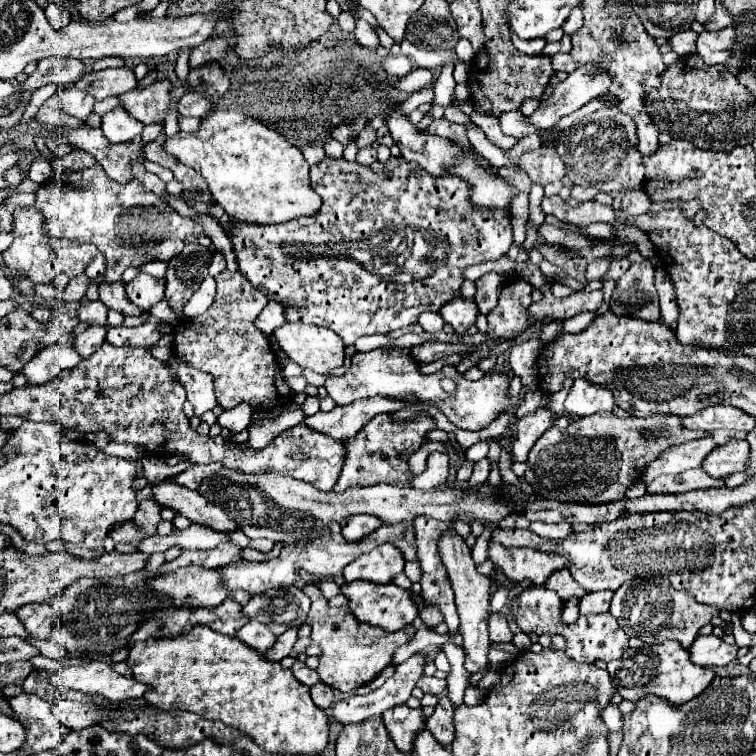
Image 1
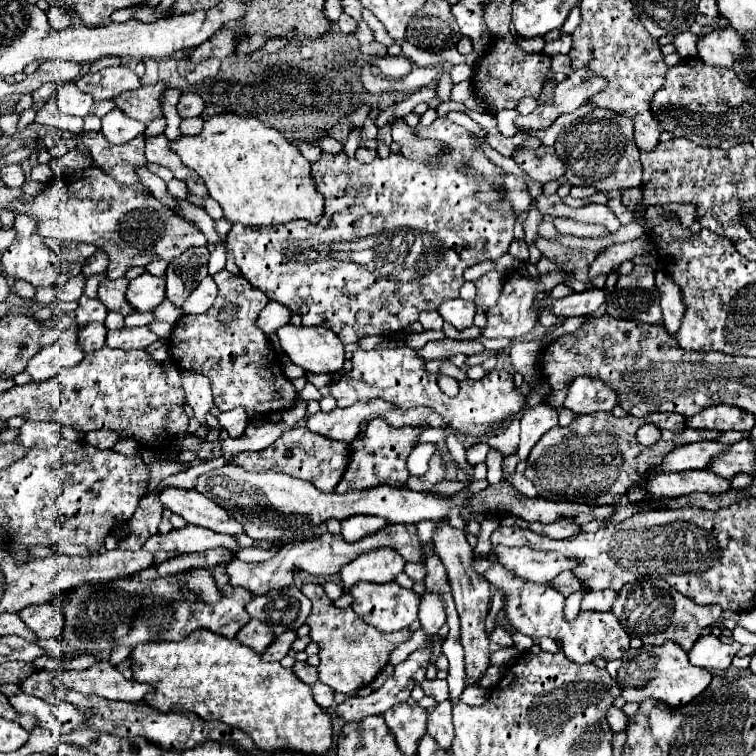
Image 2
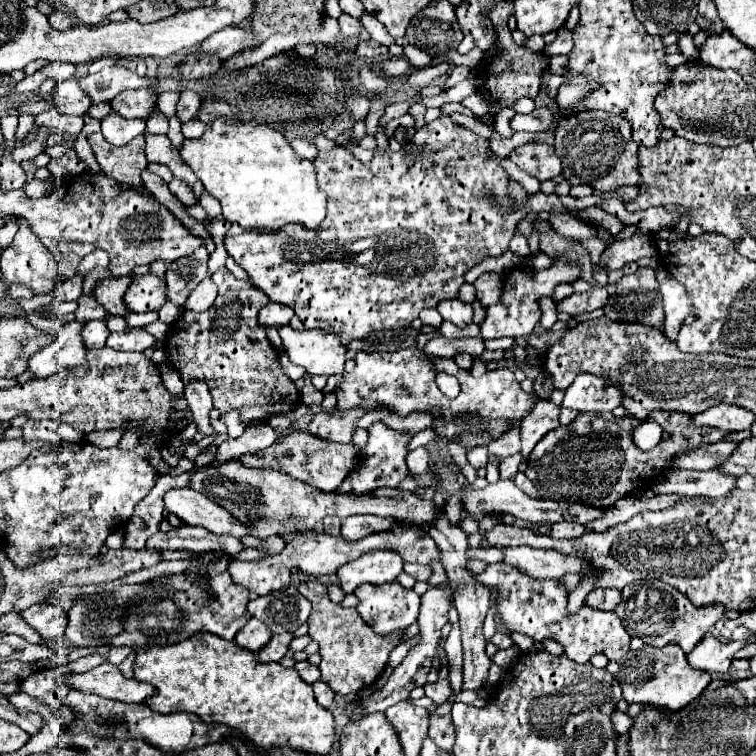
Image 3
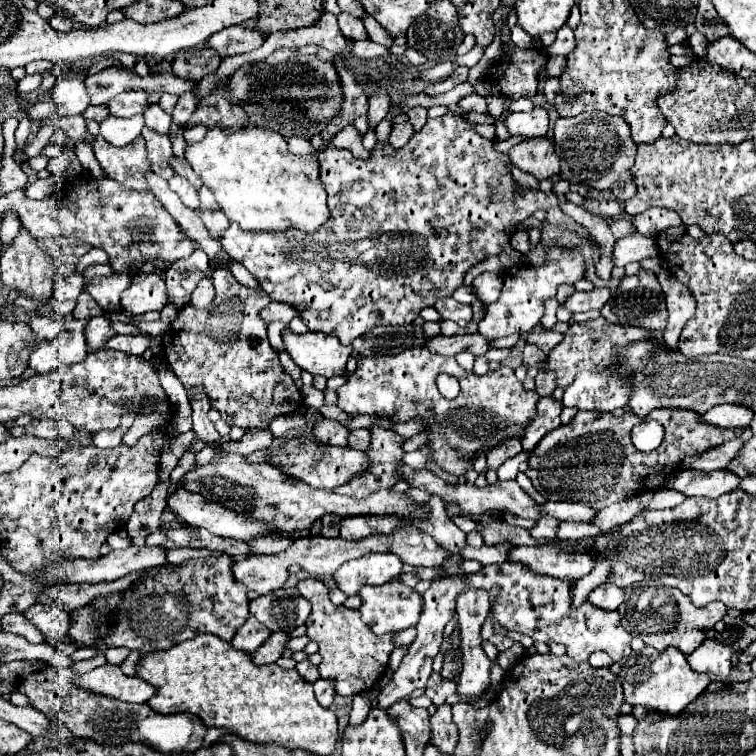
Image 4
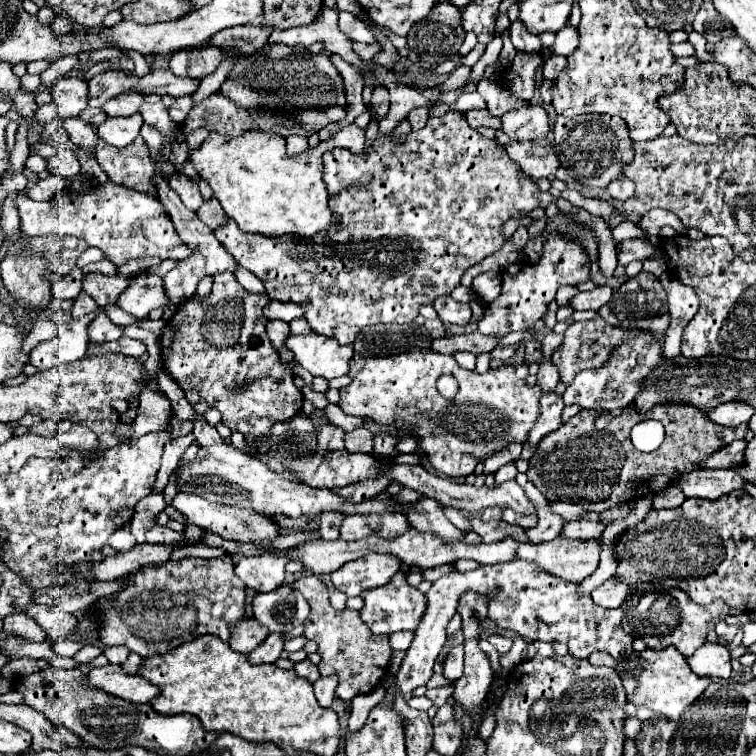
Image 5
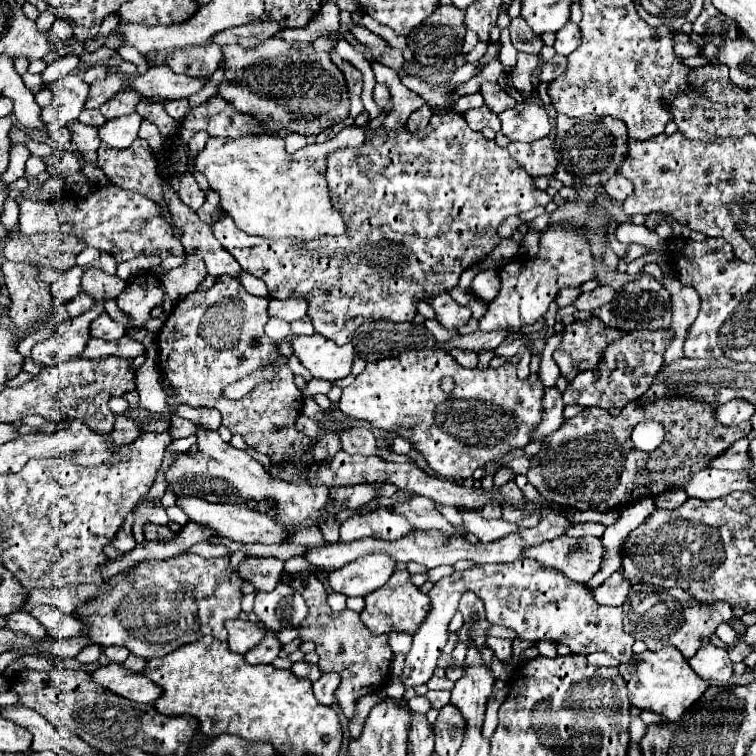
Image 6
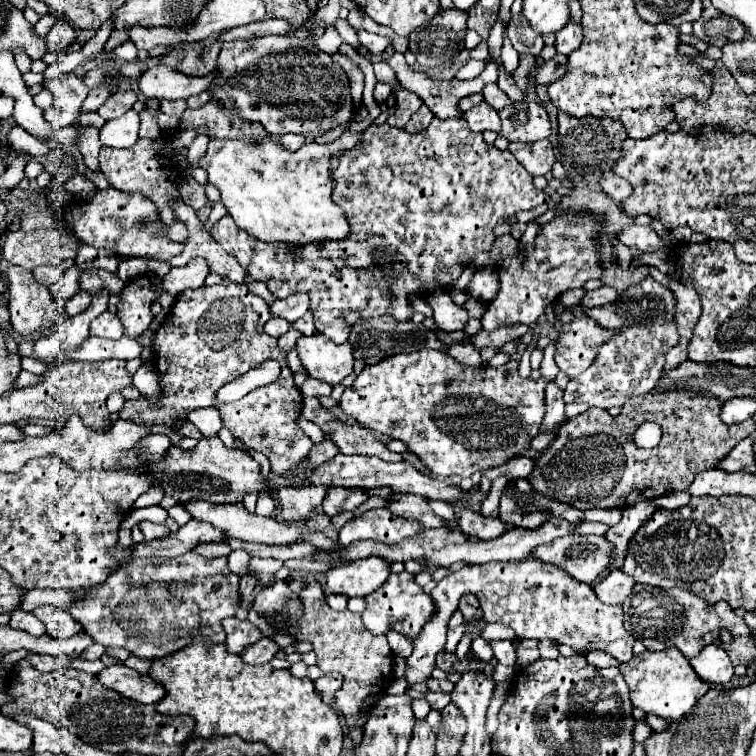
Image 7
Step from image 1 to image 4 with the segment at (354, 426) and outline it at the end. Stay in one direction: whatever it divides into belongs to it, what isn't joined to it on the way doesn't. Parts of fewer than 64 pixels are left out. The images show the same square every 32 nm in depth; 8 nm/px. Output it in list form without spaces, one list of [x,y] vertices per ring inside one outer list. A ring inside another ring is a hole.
[[[318,416],[316,422],[312,424],[312,434],[316,436],[316,440],[324,442],[324,444],[336,444],[336,446],[346,446],[348,444],[348,436],[350,436],[350,428],[338,420],[326,418],[326,416]]]

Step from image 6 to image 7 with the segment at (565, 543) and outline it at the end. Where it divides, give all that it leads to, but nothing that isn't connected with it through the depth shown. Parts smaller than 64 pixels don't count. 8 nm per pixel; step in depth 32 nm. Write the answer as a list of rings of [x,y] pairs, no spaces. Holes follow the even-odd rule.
[[[562,536],[534,548],[532,558],[558,566],[574,580],[590,584],[610,562],[612,548],[602,536]]]

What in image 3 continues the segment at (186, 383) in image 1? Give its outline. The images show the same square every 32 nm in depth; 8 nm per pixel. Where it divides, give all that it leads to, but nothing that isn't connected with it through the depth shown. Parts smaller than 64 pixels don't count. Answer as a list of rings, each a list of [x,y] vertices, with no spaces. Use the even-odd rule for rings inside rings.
[[[188,380],[184,384],[184,396],[188,400],[188,406],[192,410],[192,418],[202,434],[214,434],[214,428],[210,426],[208,412],[212,406],[212,396],[206,380]]]

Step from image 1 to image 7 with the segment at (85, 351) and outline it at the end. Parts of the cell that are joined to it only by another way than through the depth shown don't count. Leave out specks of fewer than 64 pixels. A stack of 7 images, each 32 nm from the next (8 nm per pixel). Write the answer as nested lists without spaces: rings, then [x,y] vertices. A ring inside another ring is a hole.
[[[102,312],[90,326],[90,334],[92,336],[100,336],[100,338],[122,338],[124,330],[122,330],[122,322],[110,314],[110,312]]]

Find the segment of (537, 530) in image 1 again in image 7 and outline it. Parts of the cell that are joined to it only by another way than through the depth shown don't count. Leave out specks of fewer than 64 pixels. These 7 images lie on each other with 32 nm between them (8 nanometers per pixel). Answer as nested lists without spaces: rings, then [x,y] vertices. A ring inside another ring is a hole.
[[[582,522],[580,526],[576,526],[576,530],[572,534],[596,534],[596,536],[604,536],[606,530],[608,530],[608,526],[600,524],[600,522]]]

